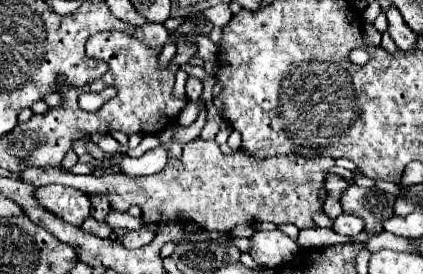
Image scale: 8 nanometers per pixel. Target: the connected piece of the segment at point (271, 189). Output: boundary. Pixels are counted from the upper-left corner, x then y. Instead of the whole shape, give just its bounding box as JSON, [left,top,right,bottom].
[21,139,333,233]

